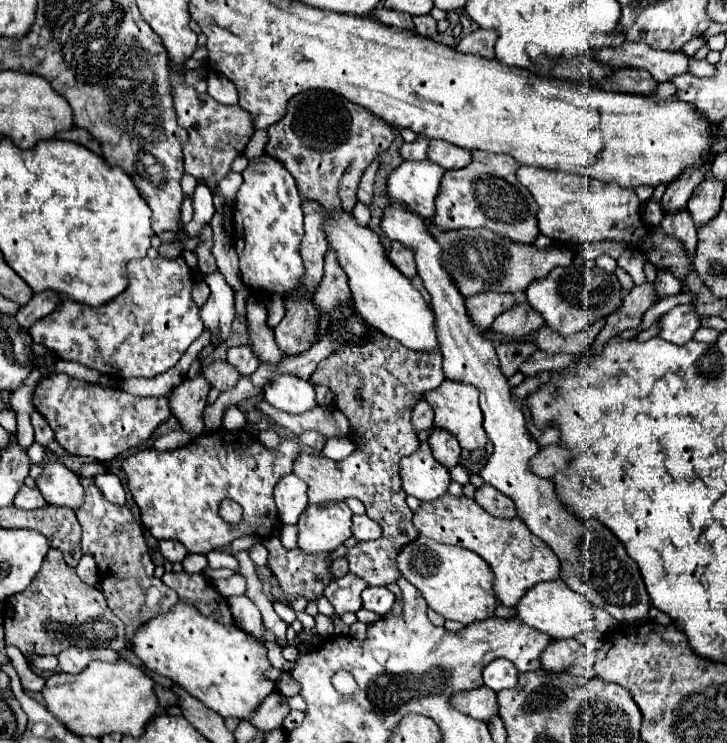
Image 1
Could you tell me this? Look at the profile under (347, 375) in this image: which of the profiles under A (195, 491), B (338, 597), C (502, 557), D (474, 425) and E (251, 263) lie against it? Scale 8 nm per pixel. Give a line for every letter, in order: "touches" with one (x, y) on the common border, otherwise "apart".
A: touches (296, 460)
B: touches (359, 577)
C: touches (414, 525)
D: touches (433, 389)
E: apart

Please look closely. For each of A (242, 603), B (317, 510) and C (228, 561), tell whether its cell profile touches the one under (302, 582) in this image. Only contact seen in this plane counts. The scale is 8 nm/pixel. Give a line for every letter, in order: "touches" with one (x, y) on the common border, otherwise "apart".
A: apart
B: touches (310, 553)
C: apart

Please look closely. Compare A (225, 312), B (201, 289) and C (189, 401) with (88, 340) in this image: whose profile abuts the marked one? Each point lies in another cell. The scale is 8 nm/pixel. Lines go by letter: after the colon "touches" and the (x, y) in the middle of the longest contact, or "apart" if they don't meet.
A: touches (200, 318)
B: touches (191, 294)
C: apart

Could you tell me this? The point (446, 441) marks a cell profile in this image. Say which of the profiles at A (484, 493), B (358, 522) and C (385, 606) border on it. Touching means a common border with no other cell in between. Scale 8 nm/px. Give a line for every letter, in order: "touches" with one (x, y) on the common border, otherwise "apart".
A: apart
B: apart
C: apart

